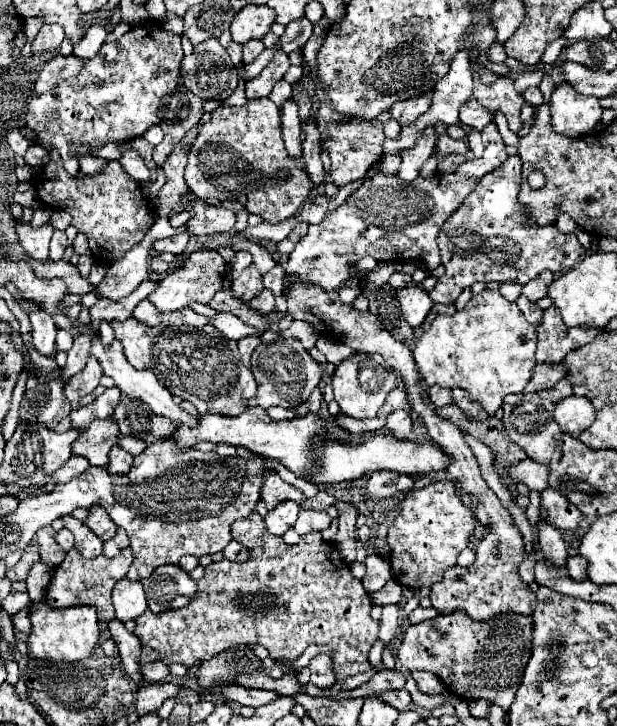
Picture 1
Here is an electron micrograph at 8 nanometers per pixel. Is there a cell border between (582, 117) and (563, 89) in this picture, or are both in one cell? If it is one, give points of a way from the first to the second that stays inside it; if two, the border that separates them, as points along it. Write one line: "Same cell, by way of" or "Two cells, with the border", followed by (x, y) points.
Same cell, by way of (586, 115), (576, 106)

